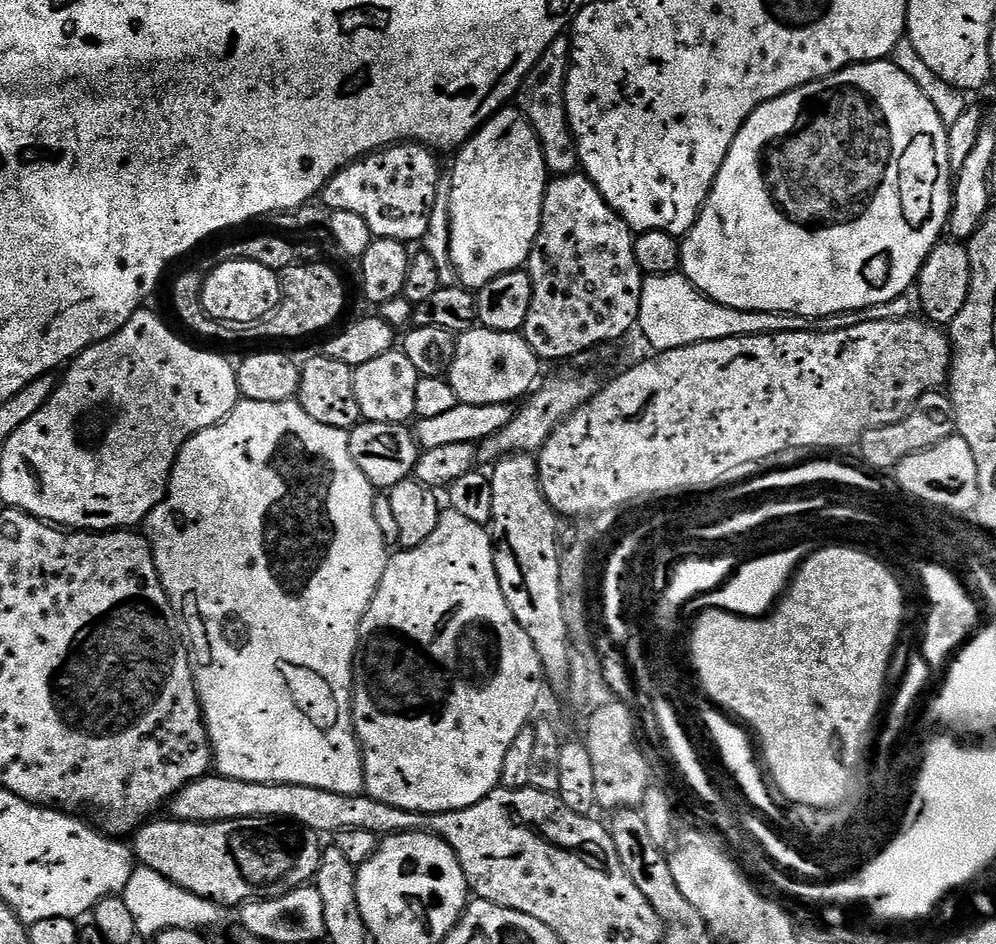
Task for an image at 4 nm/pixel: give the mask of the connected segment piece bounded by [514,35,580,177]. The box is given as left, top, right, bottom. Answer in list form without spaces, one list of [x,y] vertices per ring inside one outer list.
[[[562,35],[544,51],[542,58],[526,74],[520,83],[520,91],[514,97],[515,107],[530,122],[534,134],[540,143],[544,161],[553,177],[573,175],[580,168],[580,155],[572,127],[568,121],[566,110],[566,94],[564,87],[568,81],[568,65],[570,63],[570,40]]]

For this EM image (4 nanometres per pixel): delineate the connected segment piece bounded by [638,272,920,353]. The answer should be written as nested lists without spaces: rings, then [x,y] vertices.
[[[671,272],[665,276],[645,275],[642,286],[642,302],[638,310],[638,332],[657,353],[678,350],[698,342],[714,342],[722,338],[739,336],[765,336],[771,332],[833,332],[858,326],[862,322],[886,322],[906,320],[917,315],[920,306],[919,287],[913,286],[885,304],[870,306],[853,312],[830,314],[829,316],[795,316],[792,312],[751,312],[738,310],[712,300],[700,292],[687,276]]]

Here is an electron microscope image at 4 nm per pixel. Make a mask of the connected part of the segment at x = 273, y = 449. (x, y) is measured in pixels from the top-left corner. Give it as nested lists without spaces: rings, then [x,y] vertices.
[[[241,399],[241,401],[240,401],[240,403],[239,403],[239,404],[236,404],[236,405],[235,405],[235,406],[234,406],[234,410],[233,410],[233,411],[232,411],[232,412],[231,412],[231,414],[230,414],[230,415],[228,415],[228,416],[227,416],[227,417],[226,417],[226,418],[225,418],[225,419],[224,419],[224,420],[223,420],[223,421],[222,421],[222,422],[218,422],[218,423],[217,423],[217,424],[215,424],[215,425],[214,425],[214,426],[210,426],[210,427],[209,427],[209,428],[207,428],[207,429],[206,429],[206,430],[202,430],[202,431],[201,431],[201,432],[199,432],[199,433],[198,433],[198,434],[194,434],[194,435],[193,435],[193,436],[192,436],[192,437],[190,437],[190,439],[188,439],[188,441],[187,441],[187,442],[185,442],[185,444],[184,444],[184,445],[183,445],[183,446],[182,446],[182,447],[181,447],[181,448],[180,448],[180,453],[179,453],[179,454],[178,454],[178,458],[177,458],[177,459],[176,459],[176,461],[175,461],[175,462],[174,462],[174,466],[173,466],[173,467],[172,467],[172,477],[171,477],[171,478],[169,478],[169,479],[168,479],[168,492],[167,492],[167,493],[166,493],[166,495],[165,495],[165,496],[164,496],[164,501],[162,501],[162,502],[161,502],[161,503],[160,503],[160,505],[158,505],[158,507],[156,507],[156,509],[154,509],[154,510],[153,510],[153,512],[151,512],[151,513],[150,513],[150,515],[149,515],[149,516],[148,516],[148,519],[147,519],[147,520],[145,520],[145,521],[144,521],[144,523],[143,523],[143,525],[142,525],[142,532],[143,532],[143,535],[144,535],[144,536],[145,536],[145,537],[146,537],[146,539],[147,539],[147,542],[148,542],[148,544],[149,544],[149,546],[150,546],[150,547],[151,547],[151,548],[152,548],[152,557],[153,557],[153,558],[154,558],[154,562],[155,562],[155,563],[156,563],[156,569],[157,569],[157,570],[158,570],[158,574],[159,574],[159,575],[160,575],[160,581],[161,581],[161,582],[162,582],[162,586],[163,586],[163,587],[164,587],[164,589],[166,589],[166,591],[167,591],[167,592],[168,592],[168,594],[169,594],[169,597],[172,597],[172,598],[177,598],[177,597],[176,597],[176,596],[180,596],[180,604],[179,604],[179,600],[178,600],[178,608],[179,608],[179,611],[180,611],[180,608],[181,608],[181,610],[182,610],[182,611],[184,611],[184,616],[185,616],[185,618],[186,618],[186,619],[188,619],[188,636],[187,636],[187,632],[186,632],[186,640],[187,640],[187,643],[188,643],[188,644],[189,644],[189,645],[190,645],[190,656],[191,656],[191,659],[192,659],[192,660],[193,660],[193,661],[195,661],[195,664],[194,664],[194,669],[193,669],[193,672],[192,672],[192,677],[193,677],[193,678],[194,678],[194,682],[195,682],[195,683],[196,683],[196,693],[197,693],[197,694],[198,694],[198,698],[199,698],[199,699],[200,699],[200,709],[202,709],[202,711],[204,711],[204,724],[205,724],[205,725],[206,725],[206,727],[208,727],[208,738],[209,738],[209,740],[210,740],[210,742],[211,742],[211,743],[212,743],[212,758],[213,758],[213,761],[214,761],[214,768],[215,768],[215,771],[216,771],[216,772],[217,772],[217,773],[219,773],[219,775],[221,775],[221,776],[225,776],[225,777],[226,777],[226,778],[238,778],[238,779],[239,779],[239,780],[241,780],[241,781],[242,781],[242,782],[262,782],[262,783],[263,783],[263,784],[293,784],[293,785],[294,785],[294,786],[314,786],[314,787],[315,787],[315,788],[317,788],[317,789],[318,789],[318,790],[330,790],[330,791],[331,791],[331,792],[333,792],[333,793],[334,793],[334,794],[361,794],[361,793],[363,793],[363,792],[364,792],[364,757],[363,757],[363,756],[361,756],[361,754],[360,754],[360,742],[359,742],[359,740],[357,740],[357,739],[356,739],[356,730],[355,730],[355,727],[354,727],[354,725],[353,725],[353,722],[352,722],[352,663],[353,663],[353,662],[354,662],[354,658],[355,658],[355,657],[356,657],[356,647],[357,647],[357,646],[358,646],[358,642],[359,642],[359,641],[360,641],[360,623],[361,623],[361,622],[362,622],[362,618],[363,618],[363,617],[364,617],[364,615],[365,615],[365,614],[366,614],[366,610],[367,610],[367,609],[368,609],[368,607],[369,607],[369,606],[370,606],[370,602],[371,602],[371,601],[372,601],[372,599],[373,599],[373,598],[374,598],[374,594],[375,594],[375,593],[376,593],[376,591],[377,591],[377,590],[378,590],[378,582],[382,582],[382,574],[383,574],[383,573],[384,573],[384,571],[385,571],[385,570],[386,570],[386,566],[387,566],[387,565],[388,565],[388,558],[389,558],[389,555],[390,555],[390,548],[389,548],[389,545],[387,545],[387,544],[385,544],[385,542],[384,542],[384,539],[383,539],[383,538],[382,538],[382,530],[378,530],[378,522],[374,522],[374,502],[375,502],[375,501],[376,501],[376,497],[377,497],[377,495],[378,495],[378,492],[377,492],[377,489],[375,489],[375,488],[373,488],[373,487],[372,487],[372,483],[371,483],[371,482],[370,482],[370,478],[366,478],[366,474],[362,474],[362,470],[358,470],[358,466],[357,466],[357,464],[356,464],[356,463],[355,463],[355,462],[354,462],[354,458],[350,458],[350,442],[349,442],[349,441],[348,441],[348,432],[347,432],[347,431],[345,431],[345,429],[342,429],[342,428],[335,428],[335,427],[334,427],[334,426],[322,426],[322,422],[317,422],[317,421],[316,421],[316,419],[314,419],[314,418],[310,418],[310,414],[306,414],[306,410],[302,410],[302,406],[301,406],[301,405],[300,405],[300,404],[299,404],[299,403],[298,403],[298,402],[297,402],[297,401],[296,401],[296,400],[287,400],[287,401],[286,401],[286,402],[254,402],[254,401],[253,401],[253,400],[245,400],[245,399]]]

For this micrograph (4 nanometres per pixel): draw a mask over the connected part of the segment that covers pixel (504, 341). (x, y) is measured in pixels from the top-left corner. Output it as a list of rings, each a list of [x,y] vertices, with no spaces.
[[[473,326],[470,331],[456,336],[454,362],[450,362],[446,378],[450,386],[454,386],[459,403],[470,406],[512,404],[533,391],[540,367],[540,357],[534,354],[520,332],[495,332]]]

